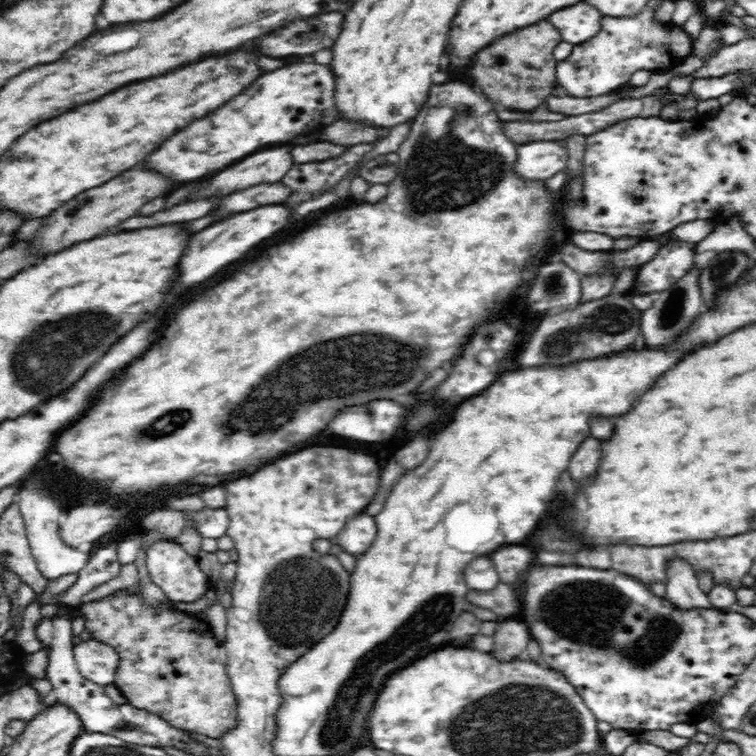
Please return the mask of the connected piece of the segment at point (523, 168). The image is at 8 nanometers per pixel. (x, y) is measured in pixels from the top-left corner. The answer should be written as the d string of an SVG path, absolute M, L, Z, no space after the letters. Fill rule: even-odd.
M543 140L518 146L518 162L516 163L515 172L521 177L528 180L546 180L552 178L554 174L560 171L566 171L568 160L568 149L558 140Z

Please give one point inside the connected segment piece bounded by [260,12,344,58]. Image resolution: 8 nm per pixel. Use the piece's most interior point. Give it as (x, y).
(288, 41)

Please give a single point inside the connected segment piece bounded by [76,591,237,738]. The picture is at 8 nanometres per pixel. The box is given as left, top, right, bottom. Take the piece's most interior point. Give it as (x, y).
(169, 663)

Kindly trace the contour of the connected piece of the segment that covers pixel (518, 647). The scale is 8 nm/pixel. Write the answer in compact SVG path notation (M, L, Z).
M514 616L512 620L502 618L497 621L500 624L493 634L494 650L490 654L494 654L496 660L500 662L527 658L526 644L530 642L532 636L524 620L518 617L520 622L516 622L516 618L517 616Z

